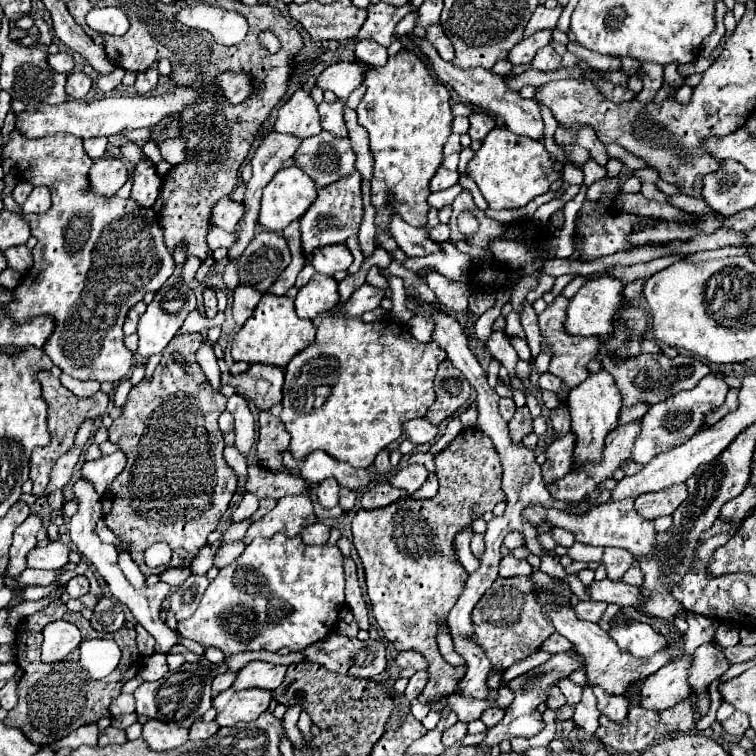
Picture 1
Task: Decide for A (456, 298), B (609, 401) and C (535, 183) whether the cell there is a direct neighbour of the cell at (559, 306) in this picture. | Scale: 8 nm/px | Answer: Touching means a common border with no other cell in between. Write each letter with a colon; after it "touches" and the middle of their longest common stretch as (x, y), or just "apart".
A: apart
B: touches (579, 383)
C: apart

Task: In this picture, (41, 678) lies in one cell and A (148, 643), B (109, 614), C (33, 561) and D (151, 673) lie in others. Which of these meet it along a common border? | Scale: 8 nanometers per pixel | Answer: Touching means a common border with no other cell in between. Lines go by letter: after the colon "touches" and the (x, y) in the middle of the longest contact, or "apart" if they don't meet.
A: touches (135, 642)
B: touches (104, 630)
C: apart
D: touches (141, 665)

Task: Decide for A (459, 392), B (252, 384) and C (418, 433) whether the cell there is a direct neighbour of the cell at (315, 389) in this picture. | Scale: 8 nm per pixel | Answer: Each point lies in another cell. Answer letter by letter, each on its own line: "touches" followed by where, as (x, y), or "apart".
A: touches (433, 387)
B: touches (283, 384)
C: touches (410, 420)

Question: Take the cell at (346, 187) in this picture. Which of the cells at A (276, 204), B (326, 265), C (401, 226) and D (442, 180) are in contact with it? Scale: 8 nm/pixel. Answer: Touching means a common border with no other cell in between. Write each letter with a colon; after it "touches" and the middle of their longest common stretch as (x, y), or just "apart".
A: touches (311, 205)
B: touches (325, 245)
C: apart
D: apart

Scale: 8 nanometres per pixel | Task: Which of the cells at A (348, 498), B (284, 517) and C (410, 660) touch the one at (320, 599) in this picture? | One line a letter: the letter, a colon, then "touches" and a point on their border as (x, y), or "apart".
A: apart
B: touches (273, 535)
C: apart

